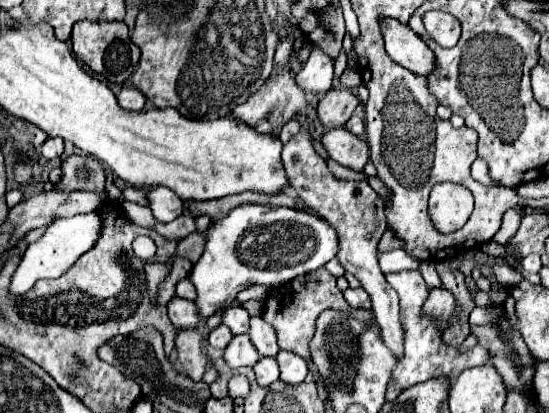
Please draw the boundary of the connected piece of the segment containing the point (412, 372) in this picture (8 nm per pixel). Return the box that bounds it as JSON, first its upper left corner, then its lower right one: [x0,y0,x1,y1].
[385,271,489,389]

